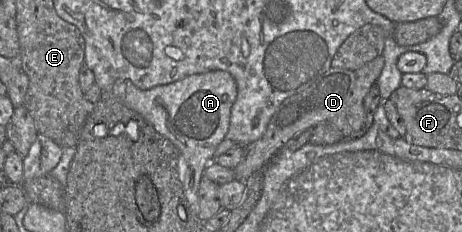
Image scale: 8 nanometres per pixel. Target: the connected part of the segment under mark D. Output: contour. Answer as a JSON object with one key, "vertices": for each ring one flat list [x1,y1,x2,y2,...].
{"vertices":[[380,55,355,70,331,67,304,89,286,98,272,116,263,136,243,148,242,159,234,168,235,179,246,181,253,173,262,171,292,137,321,123,335,125,344,137,361,129,364,98,376,84,384,64]]}

